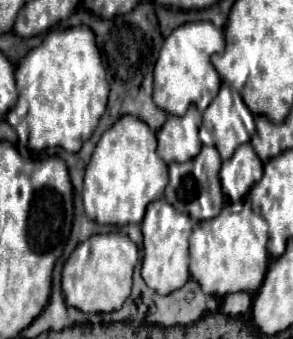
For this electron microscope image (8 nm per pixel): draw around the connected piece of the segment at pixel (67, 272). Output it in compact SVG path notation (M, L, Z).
M118 233L92 235L80 243L62 269L62 291L66 303L84 313L110 313L124 305L132 289L132 271L138 263L138 249Z

